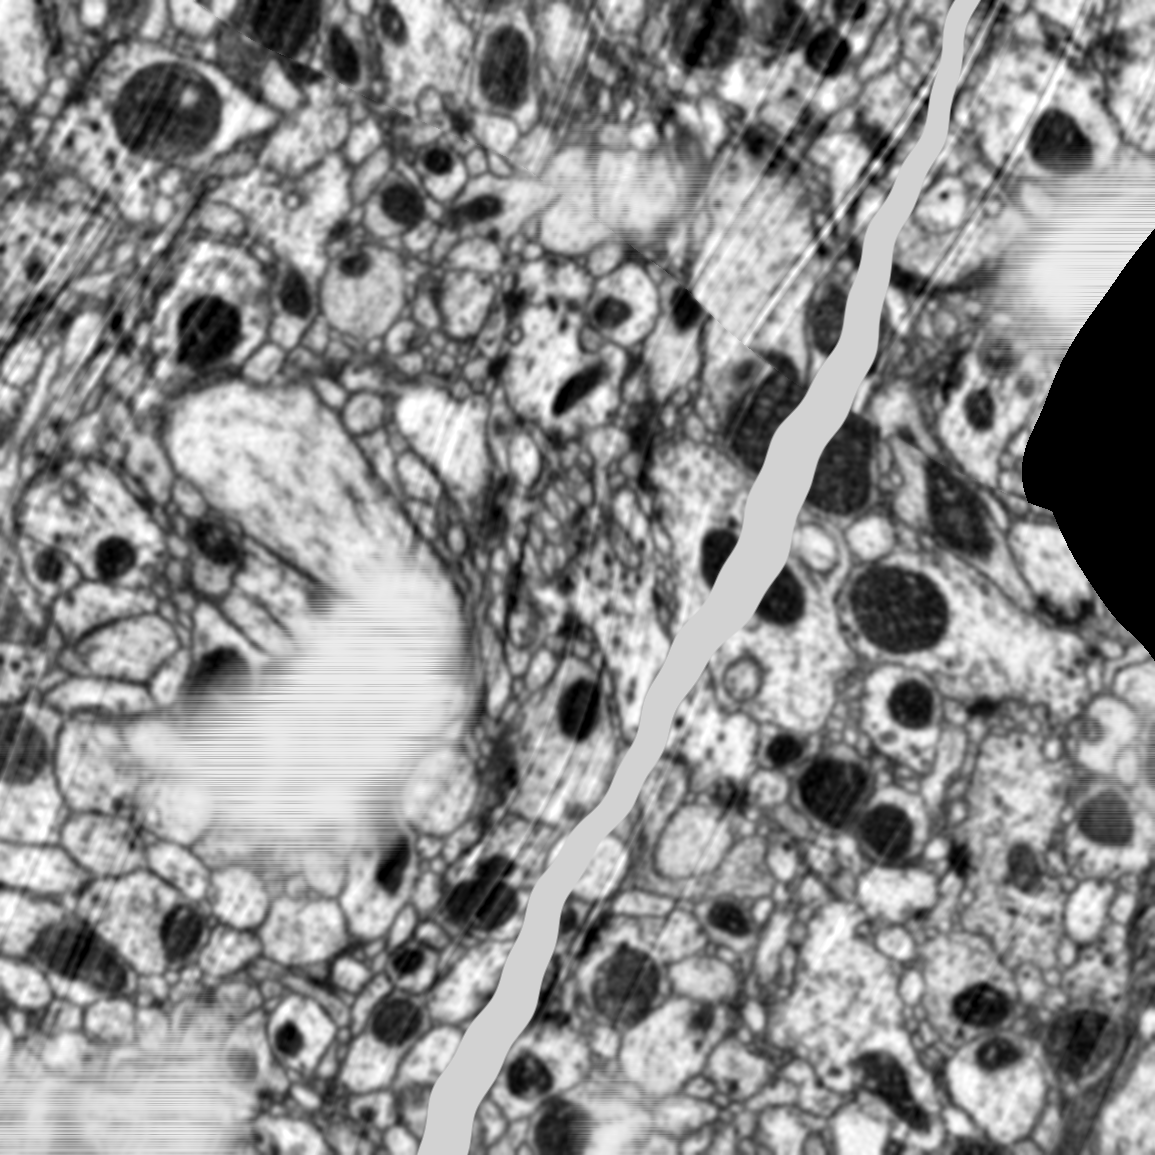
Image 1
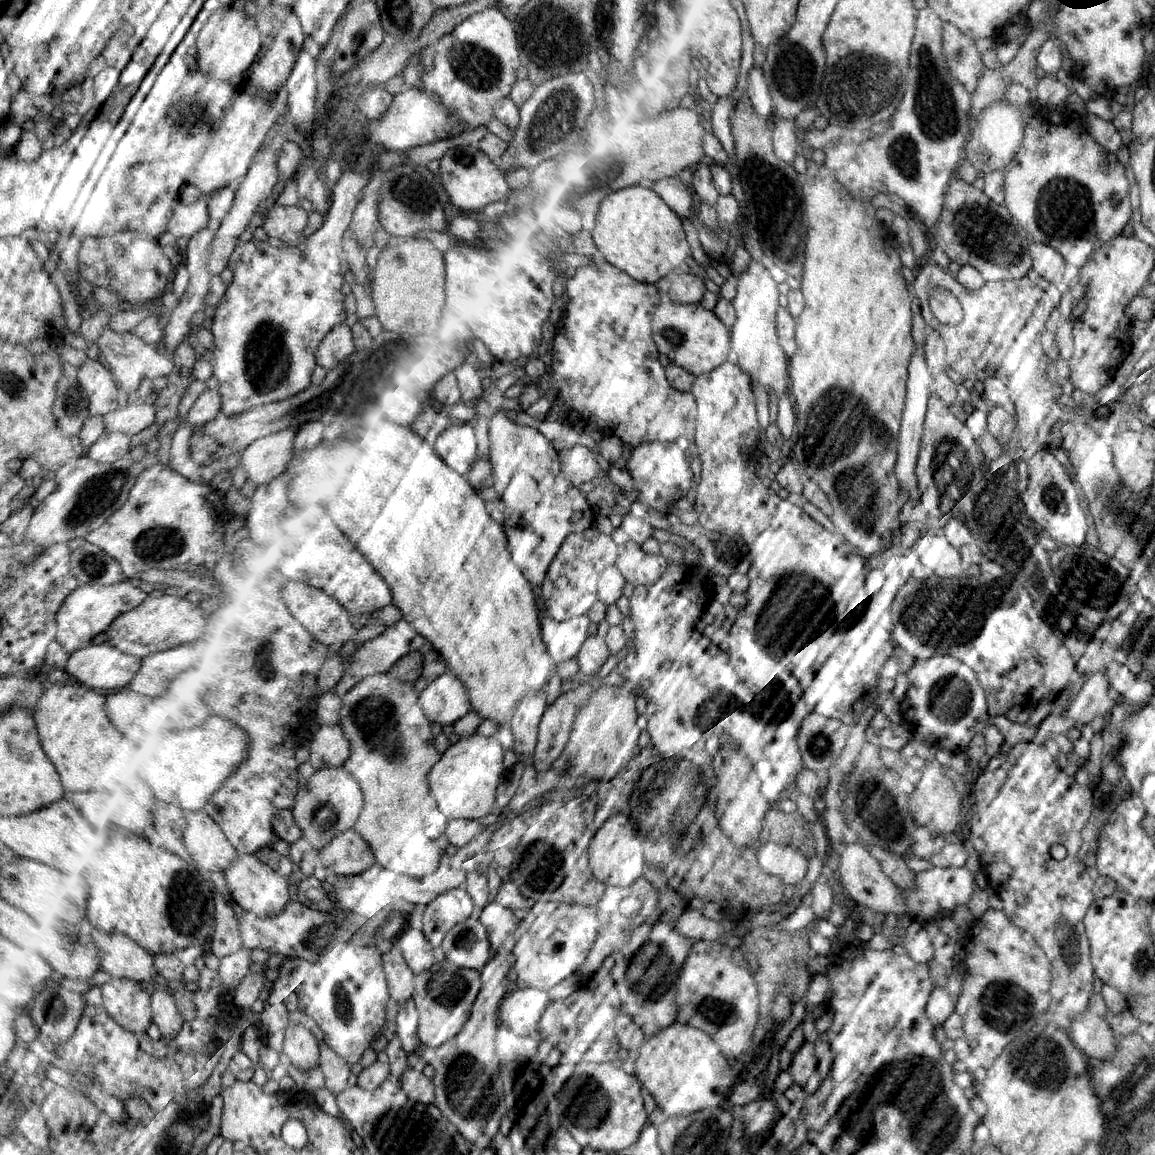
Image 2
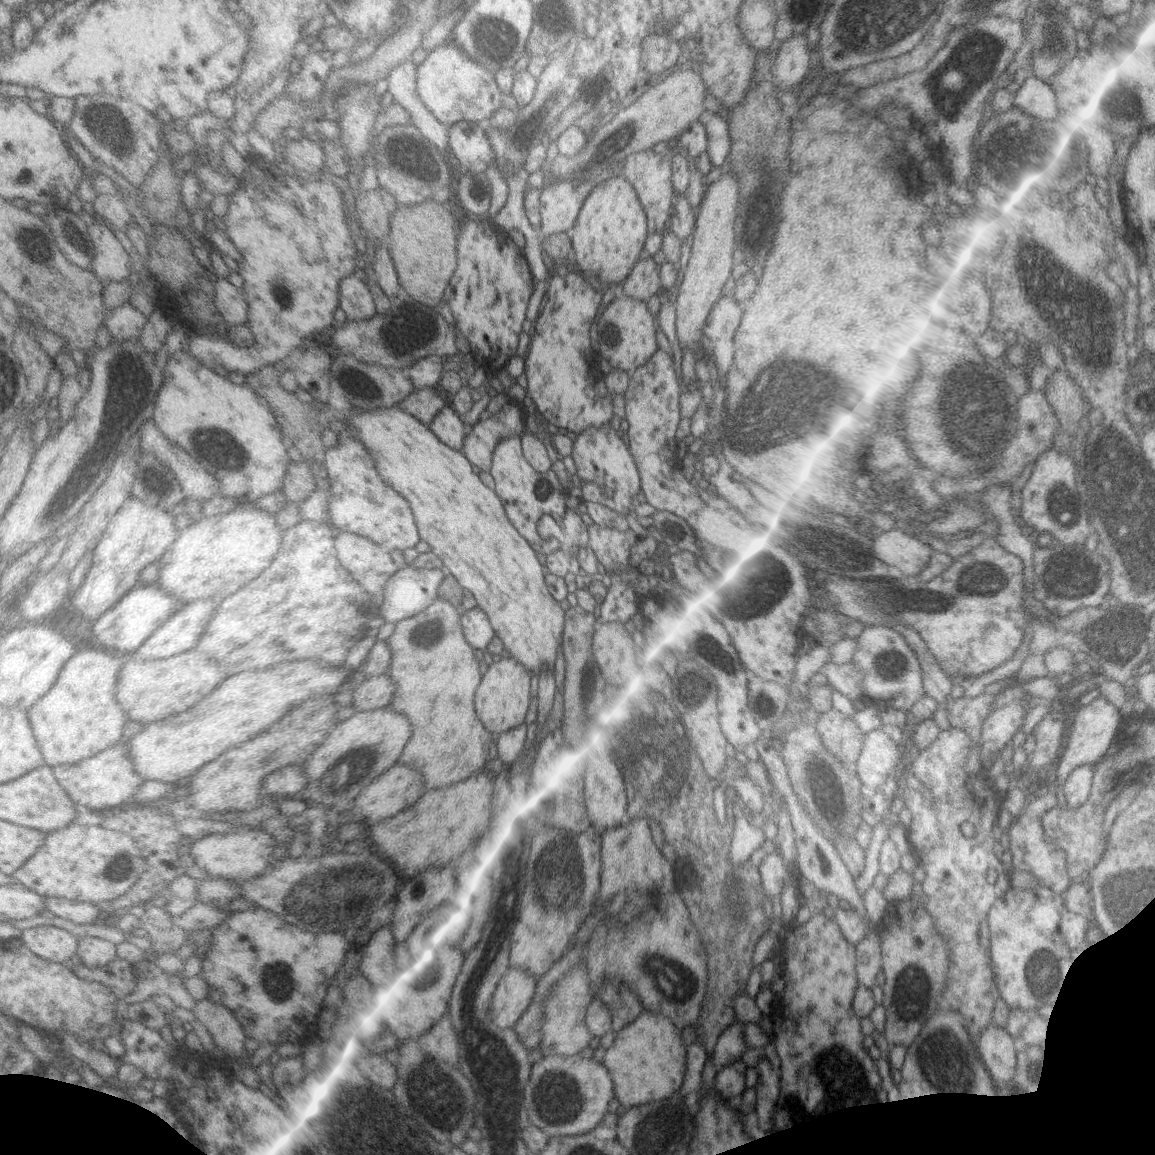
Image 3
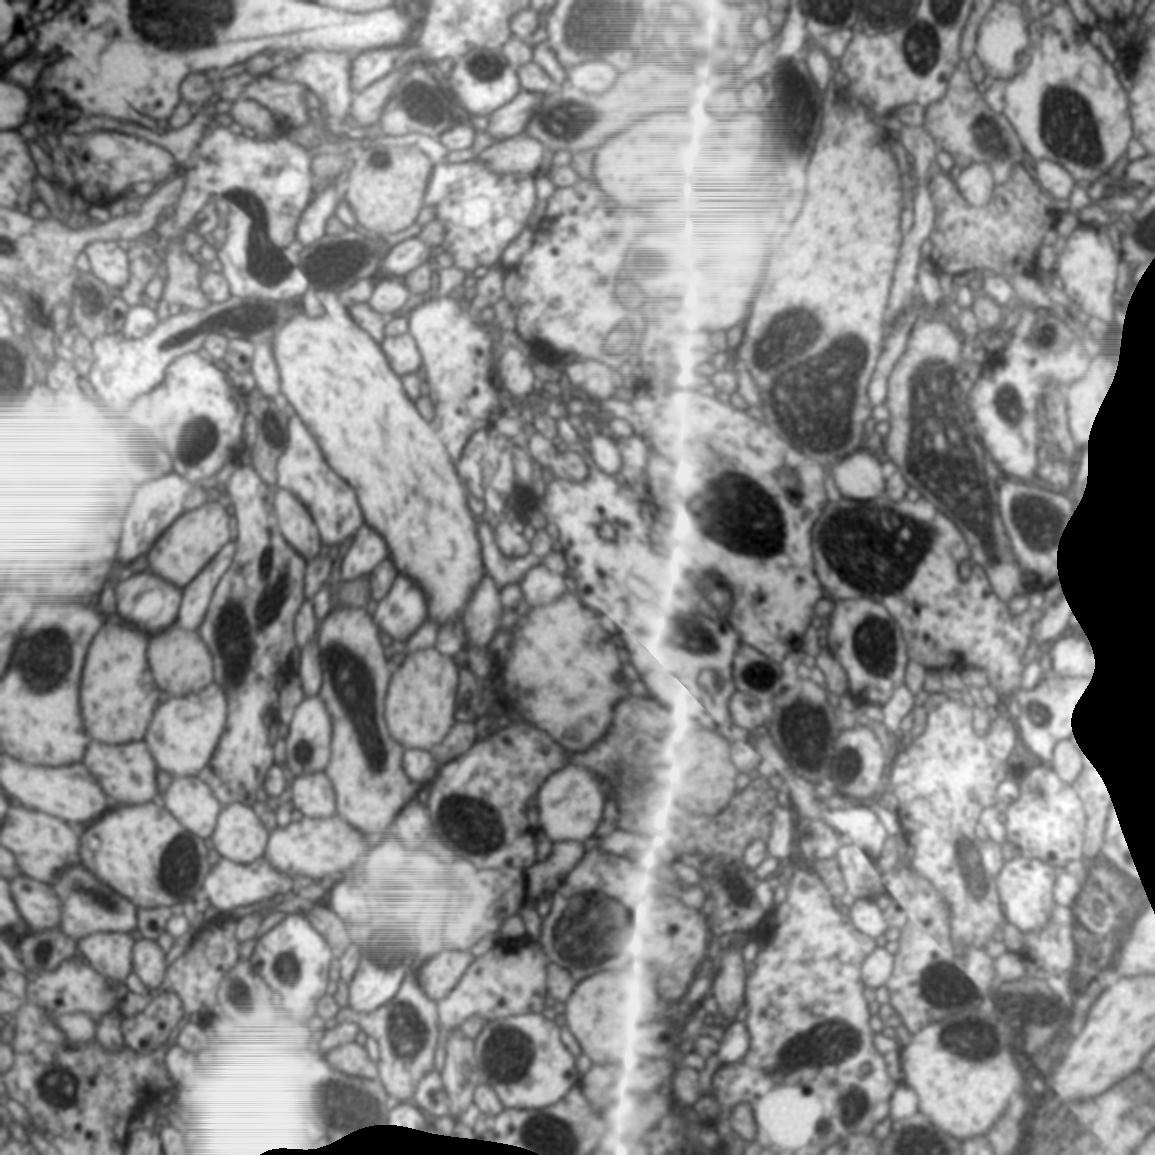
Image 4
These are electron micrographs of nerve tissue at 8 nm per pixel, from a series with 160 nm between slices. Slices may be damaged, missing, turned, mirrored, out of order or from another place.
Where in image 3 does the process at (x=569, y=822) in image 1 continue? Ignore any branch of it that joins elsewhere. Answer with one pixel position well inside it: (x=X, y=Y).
(x=613, y=648)

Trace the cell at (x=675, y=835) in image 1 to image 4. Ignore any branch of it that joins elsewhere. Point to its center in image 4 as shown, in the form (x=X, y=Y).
(x=697, y=764)

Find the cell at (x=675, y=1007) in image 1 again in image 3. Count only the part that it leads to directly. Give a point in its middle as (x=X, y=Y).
(x=650, y=1064)

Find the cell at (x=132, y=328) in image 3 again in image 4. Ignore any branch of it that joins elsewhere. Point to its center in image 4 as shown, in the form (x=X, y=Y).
(x=142, y=319)

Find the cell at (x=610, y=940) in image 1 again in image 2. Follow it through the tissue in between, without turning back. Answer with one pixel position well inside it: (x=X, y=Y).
(x=647, y=968)

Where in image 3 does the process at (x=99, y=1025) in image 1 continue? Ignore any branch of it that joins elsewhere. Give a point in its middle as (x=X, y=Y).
(x=54, y=943)

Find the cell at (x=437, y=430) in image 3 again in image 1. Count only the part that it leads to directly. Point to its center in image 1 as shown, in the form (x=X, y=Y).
(x=417, y=479)

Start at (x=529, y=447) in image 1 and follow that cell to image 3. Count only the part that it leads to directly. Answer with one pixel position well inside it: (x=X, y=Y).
(x=537, y=455)

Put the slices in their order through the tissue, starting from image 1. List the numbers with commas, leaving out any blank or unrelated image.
1, 4, 2, 3

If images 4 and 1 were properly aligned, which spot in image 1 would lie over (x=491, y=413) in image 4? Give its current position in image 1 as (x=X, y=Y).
(x=509, y=515)

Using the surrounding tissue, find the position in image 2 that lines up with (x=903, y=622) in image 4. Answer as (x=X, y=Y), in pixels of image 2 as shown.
(x=970, y=674)

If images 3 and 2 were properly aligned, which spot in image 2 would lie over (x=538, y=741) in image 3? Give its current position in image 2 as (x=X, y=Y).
(x=506, y=833)

